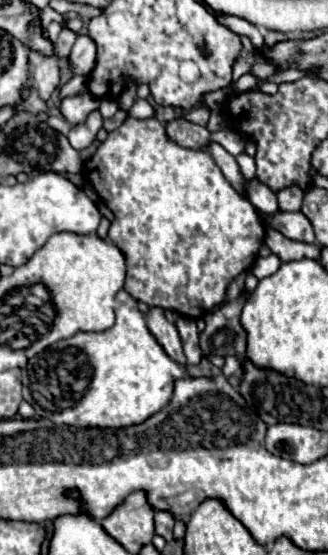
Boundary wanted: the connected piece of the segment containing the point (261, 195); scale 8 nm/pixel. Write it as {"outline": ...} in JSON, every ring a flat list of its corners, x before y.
{"outline":[[254,180,254,182,246,182,246,190,250,190,250,202,254,208,262,210,264,214,274,214,278,212,278,202,276,202,276,194,262,182]]}

